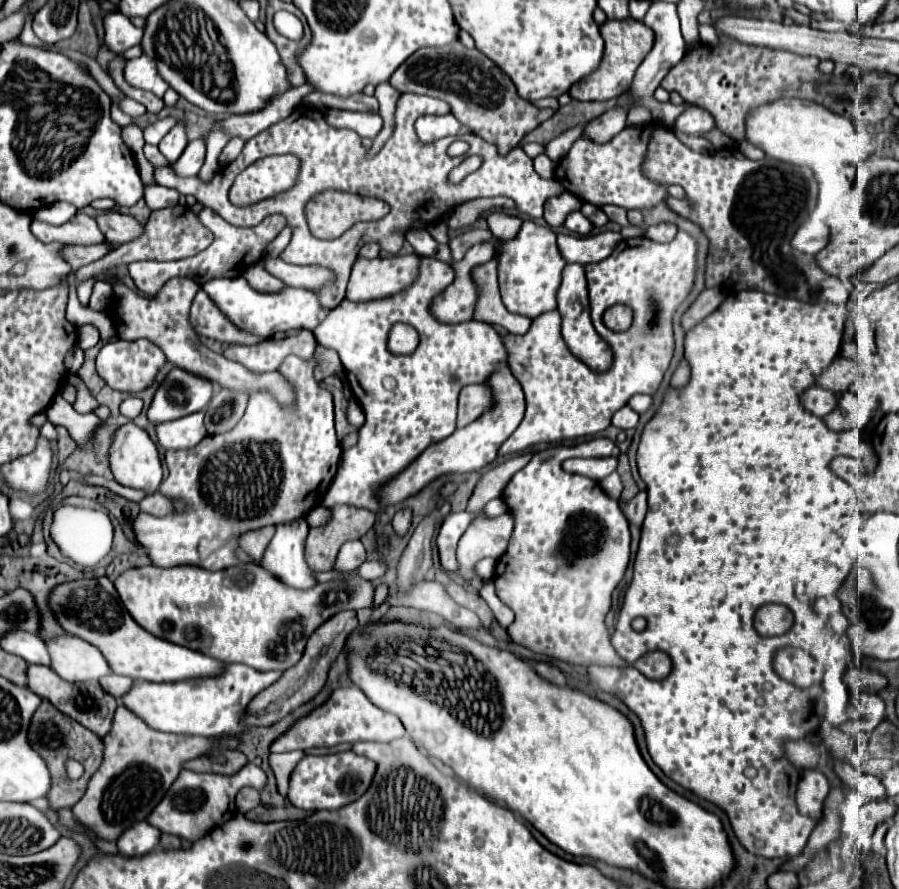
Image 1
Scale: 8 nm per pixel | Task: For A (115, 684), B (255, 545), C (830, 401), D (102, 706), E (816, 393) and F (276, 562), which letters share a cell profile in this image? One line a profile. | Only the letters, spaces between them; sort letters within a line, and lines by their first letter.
A
B
C E
D
F

